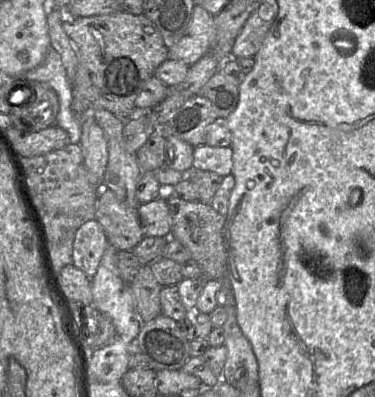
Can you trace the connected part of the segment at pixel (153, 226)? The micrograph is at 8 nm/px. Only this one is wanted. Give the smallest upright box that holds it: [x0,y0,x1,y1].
[138,194,171,237]

